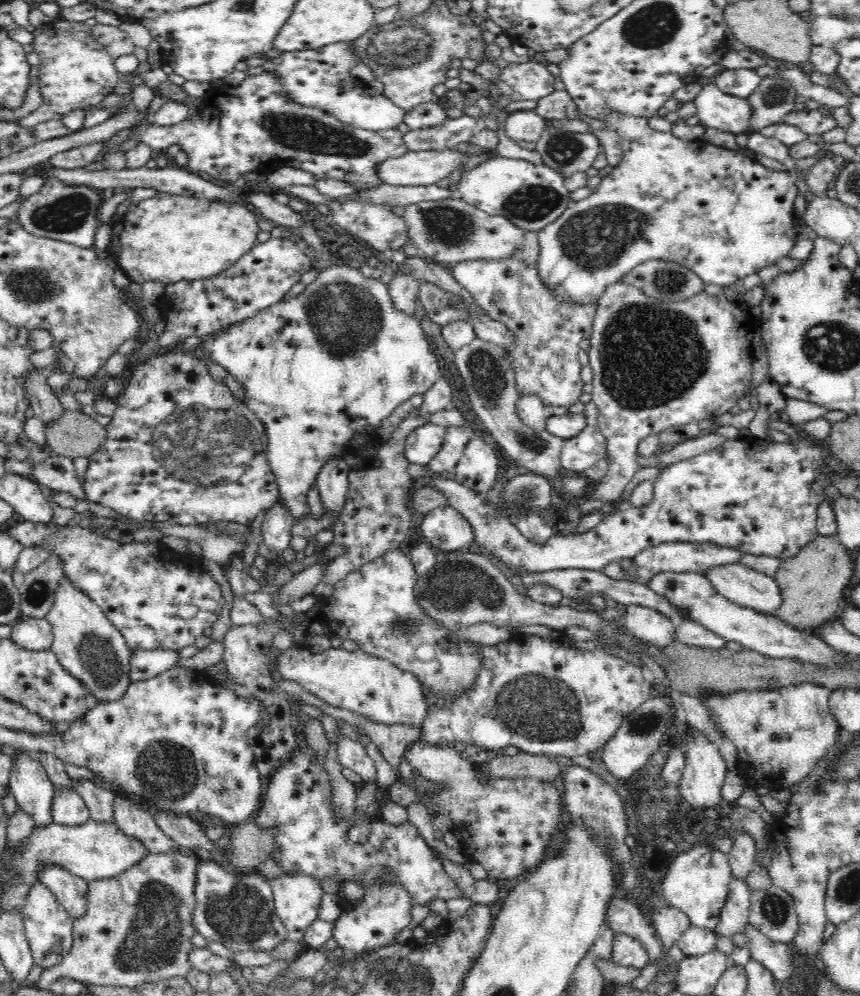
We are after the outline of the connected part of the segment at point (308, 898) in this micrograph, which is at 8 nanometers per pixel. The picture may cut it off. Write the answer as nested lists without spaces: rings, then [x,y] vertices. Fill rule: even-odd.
[[[282,872],[269,883],[276,914],[288,929],[288,939],[302,942],[305,930],[319,918],[318,909],[324,894],[321,882],[306,874]]]

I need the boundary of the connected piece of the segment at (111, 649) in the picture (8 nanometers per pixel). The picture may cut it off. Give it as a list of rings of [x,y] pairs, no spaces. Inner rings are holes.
[[[64,576],[46,619],[50,621],[53,632],[53,644],[49,650],[58,658],[64,670],[82,682],[98,703],[120,701],[132,684],[133,652],[100,606]]]

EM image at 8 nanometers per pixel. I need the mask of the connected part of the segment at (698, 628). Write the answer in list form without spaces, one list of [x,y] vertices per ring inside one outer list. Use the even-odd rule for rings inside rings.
[[[686,619],[676,627],[675,640],[688,647],[712,650],[721,650],[726,647],[727,641],[724,638],[718,637],[701,624],[692,623]]]

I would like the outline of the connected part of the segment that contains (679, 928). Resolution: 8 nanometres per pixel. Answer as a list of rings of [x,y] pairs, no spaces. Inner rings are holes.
[[[664,906],[658,909],[658,912],[652,912],[652,921],[657,936],[661,939],[664,953],[668,955],[668,951],[673,944],[684,934],[685,930],[690,928],[691,923],[687,914],[684,914],[676,907]]]

